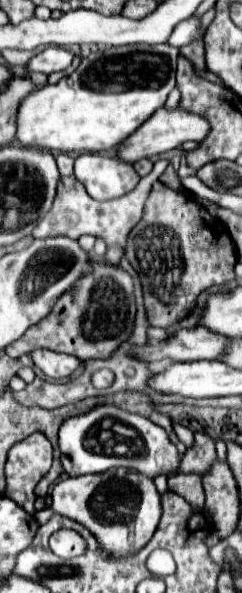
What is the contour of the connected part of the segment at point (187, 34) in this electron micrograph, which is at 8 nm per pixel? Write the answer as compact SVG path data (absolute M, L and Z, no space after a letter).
M187 18L185 22L179 22L179 26L175 28L175 32L173 32L171 38L169 38L169 44L181 48L181 46L197 40L199 36L203 36L203 34L199 32L199 20L197 20L197 18Z

